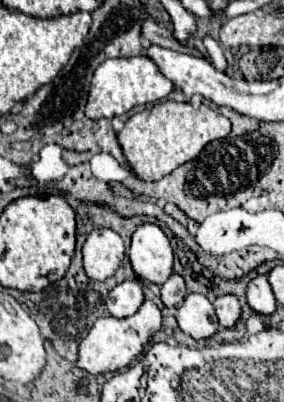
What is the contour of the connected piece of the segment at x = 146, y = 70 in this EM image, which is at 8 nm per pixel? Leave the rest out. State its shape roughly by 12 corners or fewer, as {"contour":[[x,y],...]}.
{"contour":[[146,57],[106,59],[86,115],[112,119],[166,99],[174,83]]}

